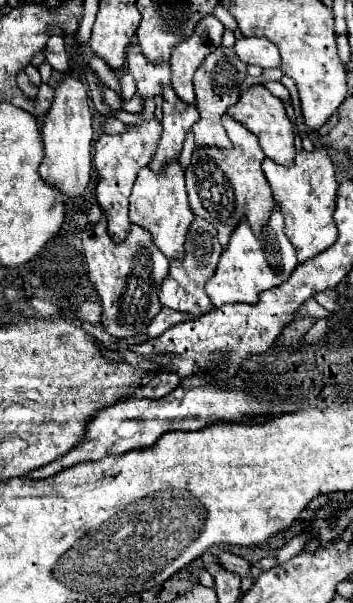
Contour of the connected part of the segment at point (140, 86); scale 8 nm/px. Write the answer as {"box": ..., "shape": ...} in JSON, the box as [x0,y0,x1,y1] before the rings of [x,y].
{"box":[127,44,171,104],"shape":[[[139,44],[129,46],[127,72],[135,78],[137,94],[141,96],[143,104],[149,96],[157,96],[161,92],[161,86],[171,84],[171,64],[147,60]]]}

